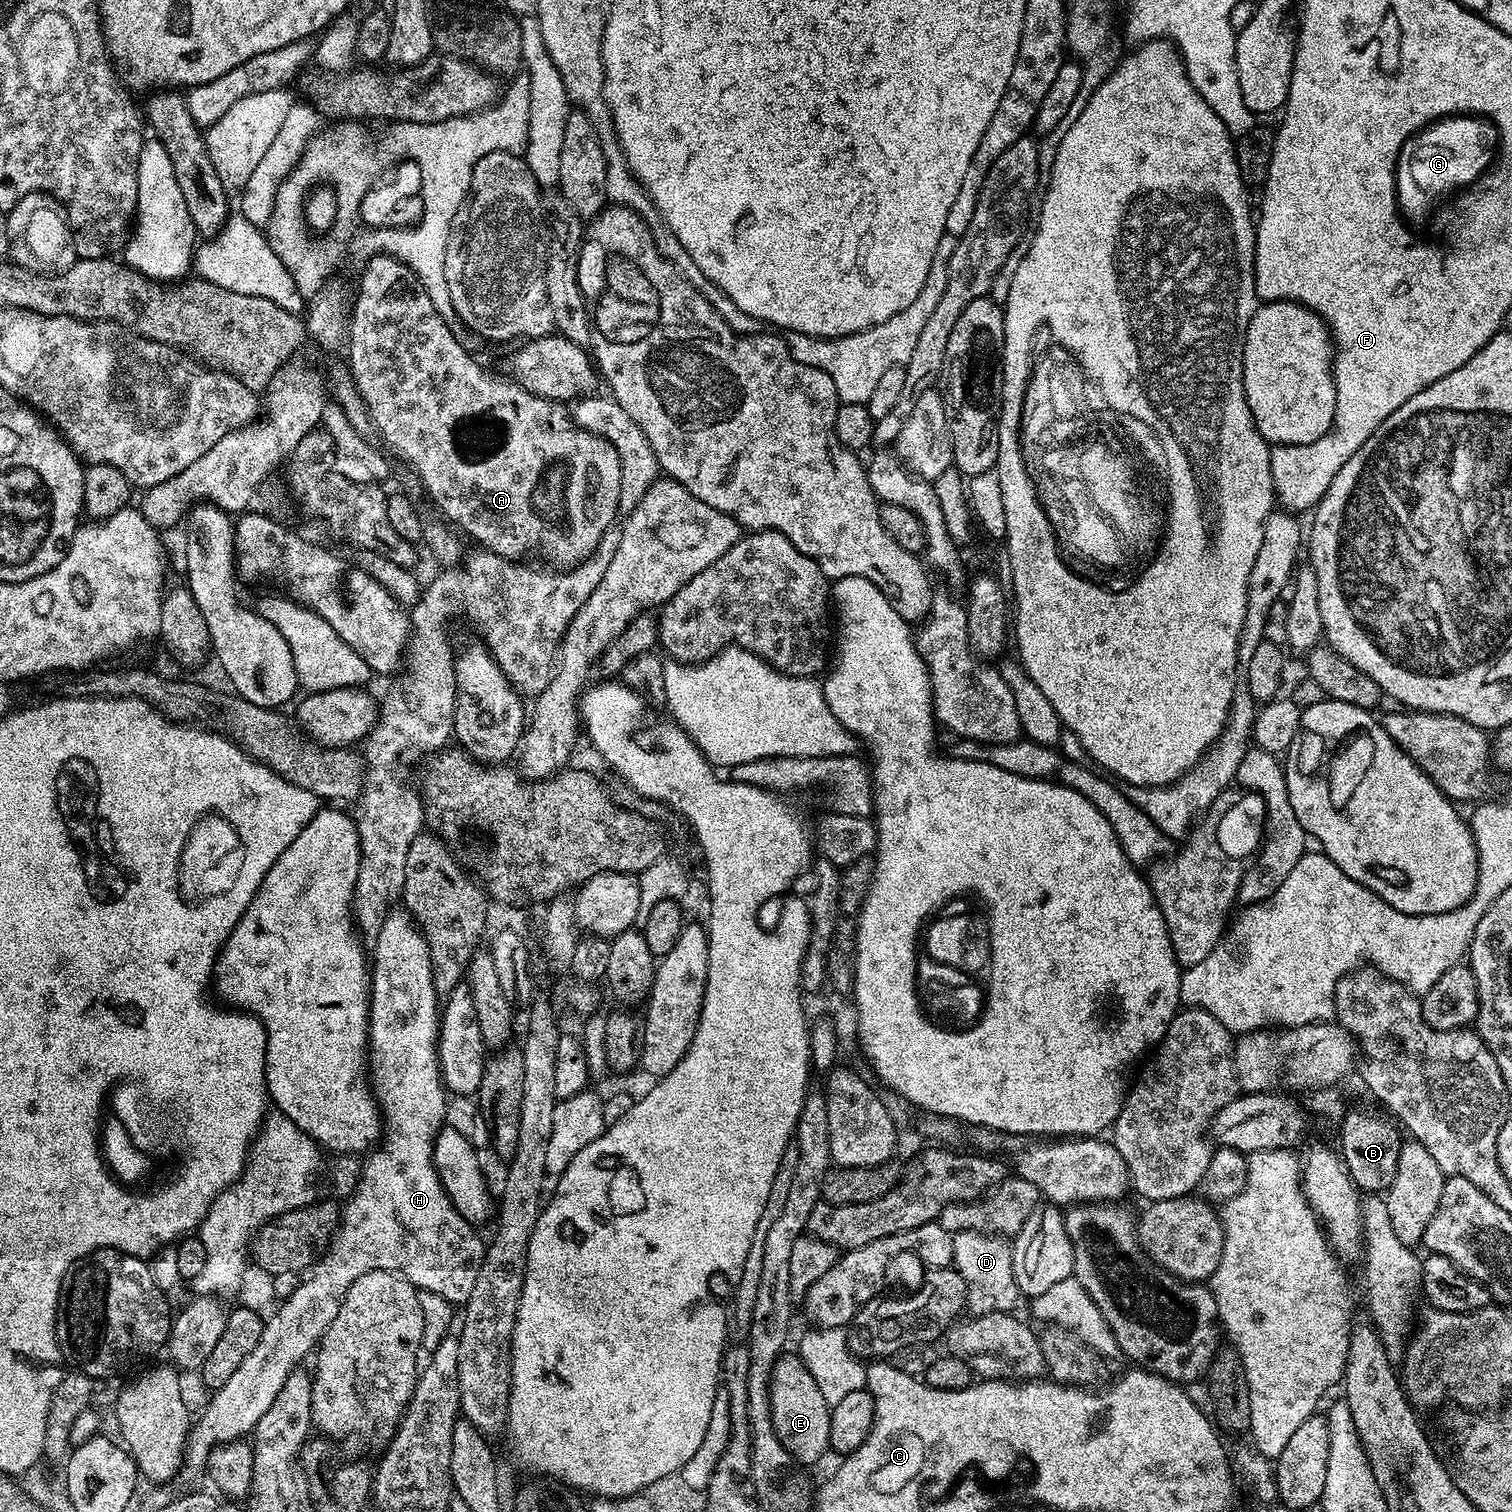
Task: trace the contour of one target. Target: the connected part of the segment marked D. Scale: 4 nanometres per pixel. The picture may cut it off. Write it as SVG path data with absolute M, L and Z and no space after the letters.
M974 1230L957 1232L953 1235L952 1241L952 1267L958 1274L962 1274L962 1282L966 1282L967 1311L972 1316L985 1316L991 1312L1011 1313L1015 1309L1012 1307L1022 1300L1012 1269L1011 1243L1005 1237Z

